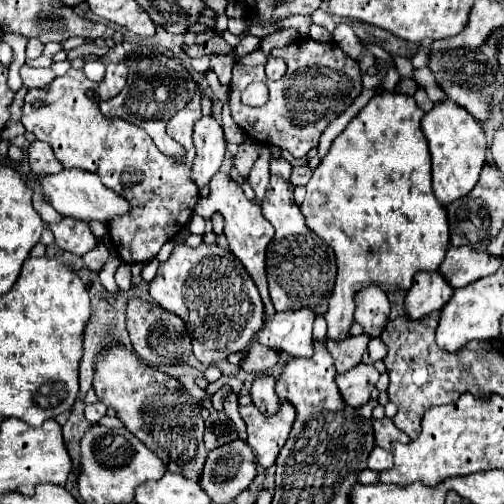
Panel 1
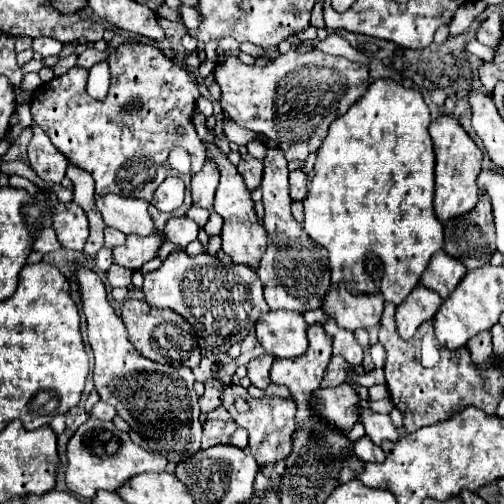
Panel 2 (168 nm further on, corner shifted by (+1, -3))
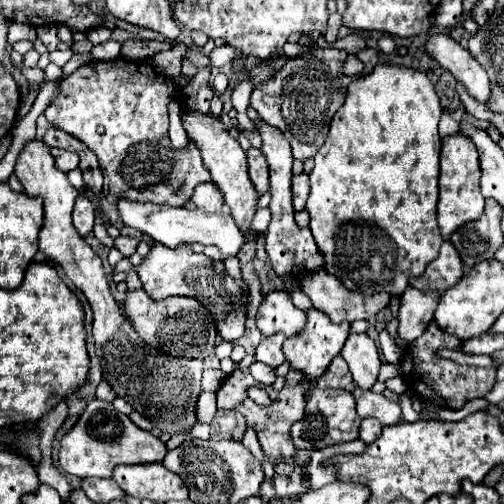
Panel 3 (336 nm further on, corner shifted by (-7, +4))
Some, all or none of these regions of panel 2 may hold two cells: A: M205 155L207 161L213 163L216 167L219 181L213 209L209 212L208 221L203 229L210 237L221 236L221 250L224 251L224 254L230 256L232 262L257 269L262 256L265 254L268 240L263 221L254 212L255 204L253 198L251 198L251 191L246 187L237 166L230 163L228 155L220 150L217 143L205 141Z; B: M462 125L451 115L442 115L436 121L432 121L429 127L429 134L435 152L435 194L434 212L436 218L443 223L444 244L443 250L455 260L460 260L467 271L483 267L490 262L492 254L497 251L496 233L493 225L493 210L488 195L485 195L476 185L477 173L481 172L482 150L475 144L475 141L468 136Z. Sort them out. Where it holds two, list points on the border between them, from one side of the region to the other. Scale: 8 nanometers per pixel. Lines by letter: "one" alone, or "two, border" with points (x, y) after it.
A: two, border (212, 209), (223, 221), (221, 235)
B: two, border (482, 192), (471, 210), (447, 219), (443, 223)

